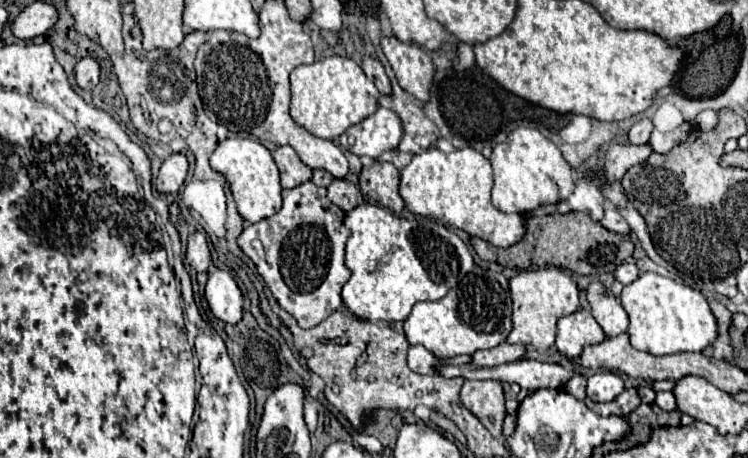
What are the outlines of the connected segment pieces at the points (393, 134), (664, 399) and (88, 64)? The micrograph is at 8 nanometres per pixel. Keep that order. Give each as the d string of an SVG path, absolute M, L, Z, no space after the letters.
M378 107L378 111L366 117L362 123L350 127L342 137L342 149L358 157L374 157L378 159L384 151L392 151L404 137L402 119L392 109Z
M660 391L656 395L656 405L664 411L674 411L676 409L676 397L672 391Z
M84 57L76 65L76 83L82 89L94 89L100 81L100 63L94 57Z

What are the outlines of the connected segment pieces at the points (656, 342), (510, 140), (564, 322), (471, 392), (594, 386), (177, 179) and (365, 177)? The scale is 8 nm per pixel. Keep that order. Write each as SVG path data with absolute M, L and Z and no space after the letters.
M642 273L634 283L624 287L620 301L630 317L630 343L638 351L652 355L670 355L682 351L702 353L706 347L712 347L718 337L718 321L706 297L700 291L670 277Z
M516 127L508 133L506 143L498 143L492 149L490 163L494 169L492 203L504 213L530 211L542 203L558 203L574 191L574 171L564 161L560 149L538 129Z
M578 309L574 315L566 315L558 321L556 349L568 359L578 359L586 345L598 345L604 339L606 335L590 311Z
M466 381L460 391L460 399L494 437L502 435L506 399L500 381Z
M604 371L588 377L586 393L592 401L614 401L626 389L624 379L618 373Z
M172 153L160 167L160 173L156 177L156 191L158 193L172 193L176 195L182 187L188 173L188 159L184 153Z
M376 161L374 165L364 167L360 173L362 193L380 207L390 209L392 213L400 213L404 209L404 199L398 187L400 187L400 171L392 163Z

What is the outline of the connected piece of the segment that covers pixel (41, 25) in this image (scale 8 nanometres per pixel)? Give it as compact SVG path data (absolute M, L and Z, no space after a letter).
M36 1L16 17L16 21L12 23L12 33L18 39L30 41L38 35L44 35L48 29L52 29L56 21L58 21L56 7L44 1Z

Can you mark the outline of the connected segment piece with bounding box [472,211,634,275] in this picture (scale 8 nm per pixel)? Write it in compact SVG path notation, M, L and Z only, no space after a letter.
M570 213L570 215L548 215L548 217L530 217L526 225L526 237L508 247L500 249L490 245L484 239L474 237L472 245L482 261L498 261L504 267L516 267L516 269L528 269L534 259L536 265L556 265L570 269L580 275L600 275L604 273L614 273L618 265L622 265L632 253L634 253L634 243L630 241L628 235L612 233L604 229L600 223L592 221L586 213Z

